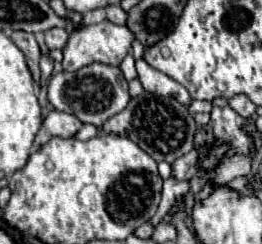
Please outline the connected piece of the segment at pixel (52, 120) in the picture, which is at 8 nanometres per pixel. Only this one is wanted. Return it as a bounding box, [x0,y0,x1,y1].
[34,110,82,146]

